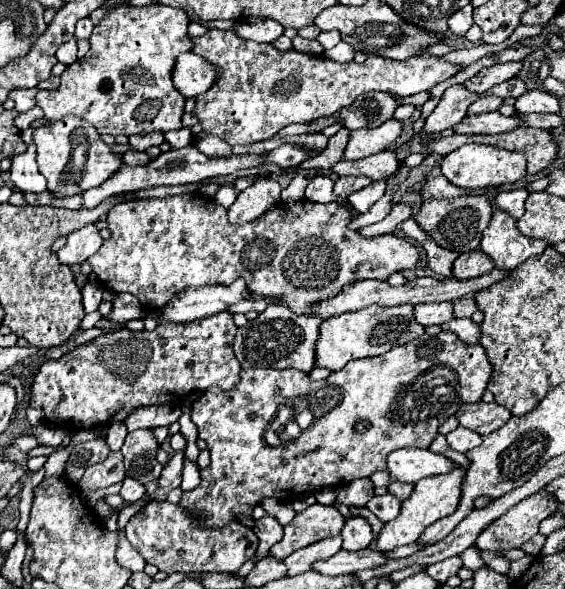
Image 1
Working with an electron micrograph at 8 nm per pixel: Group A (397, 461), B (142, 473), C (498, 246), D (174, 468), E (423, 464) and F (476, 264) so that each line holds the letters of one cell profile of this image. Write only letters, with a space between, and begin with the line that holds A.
A E
B
C
D
F

